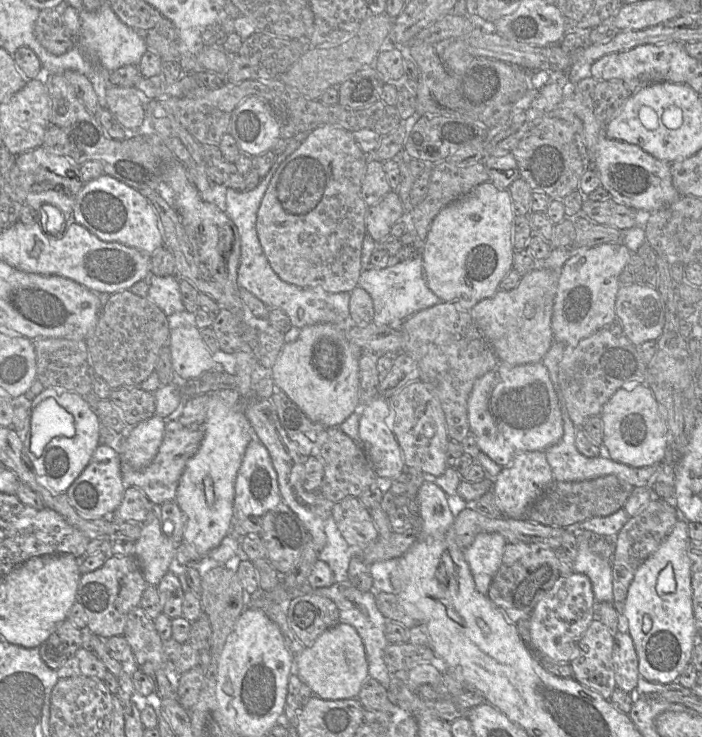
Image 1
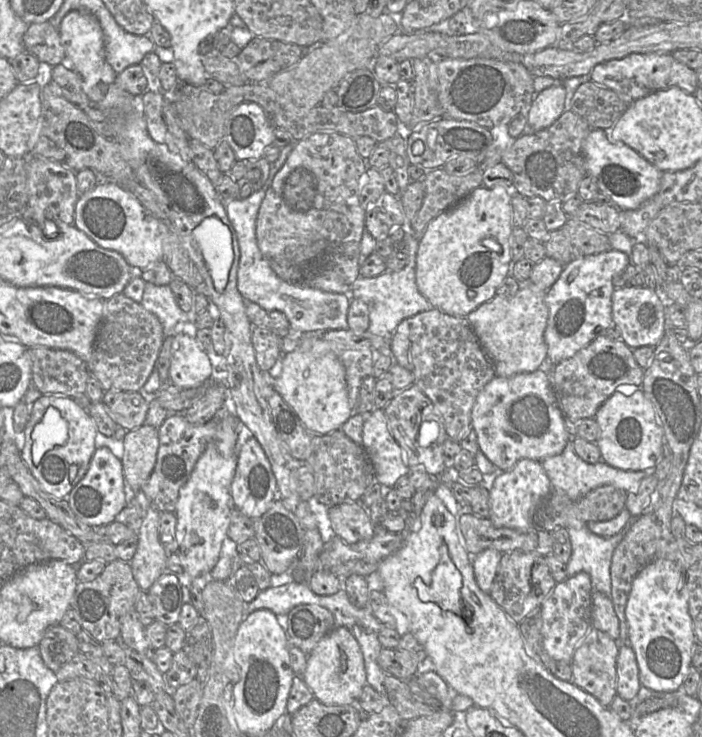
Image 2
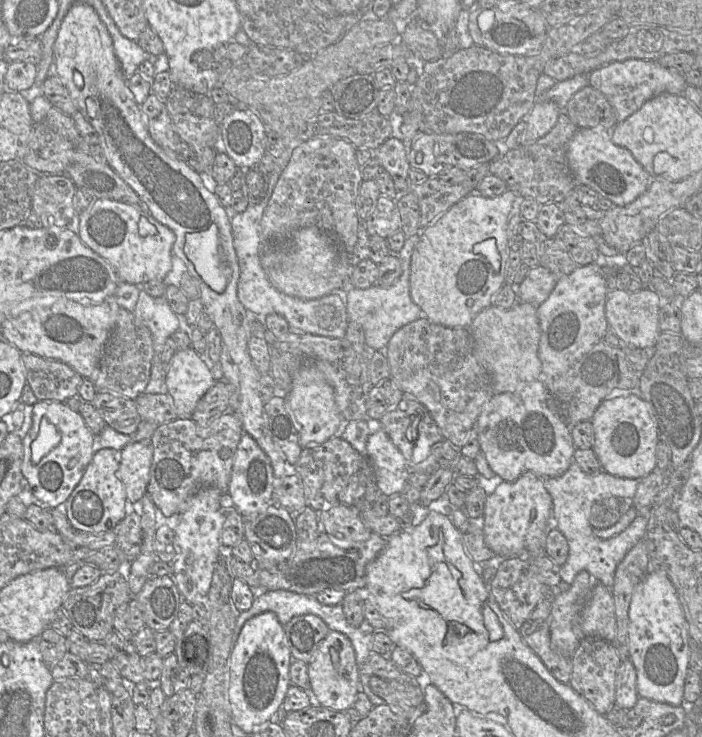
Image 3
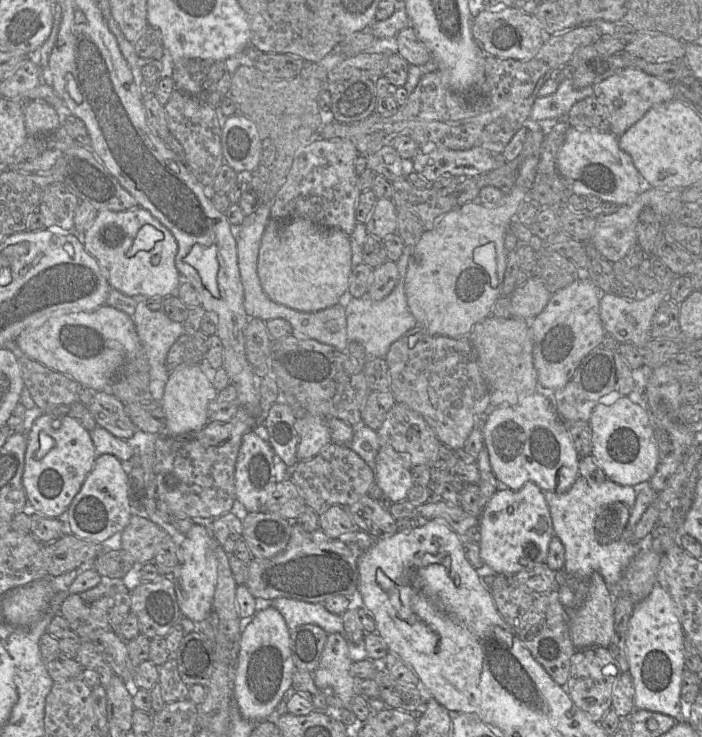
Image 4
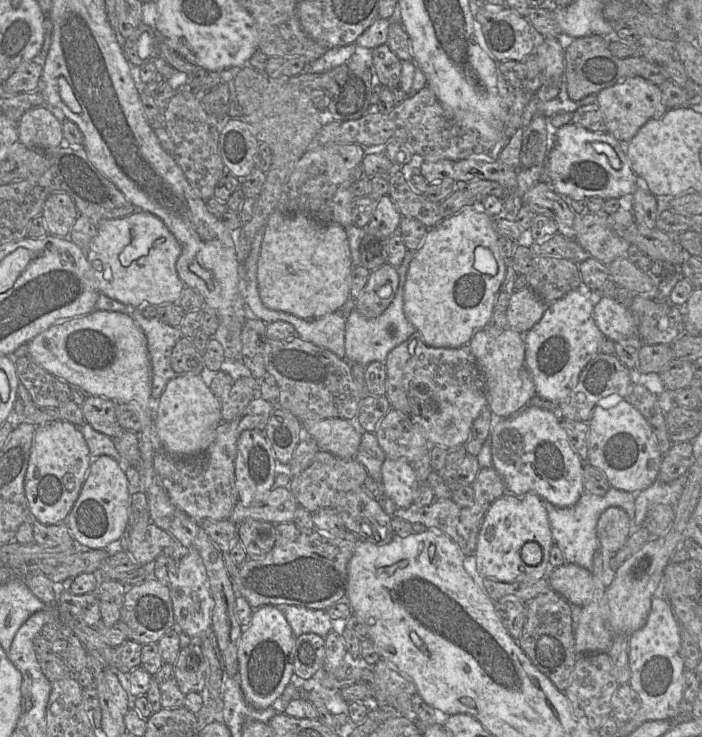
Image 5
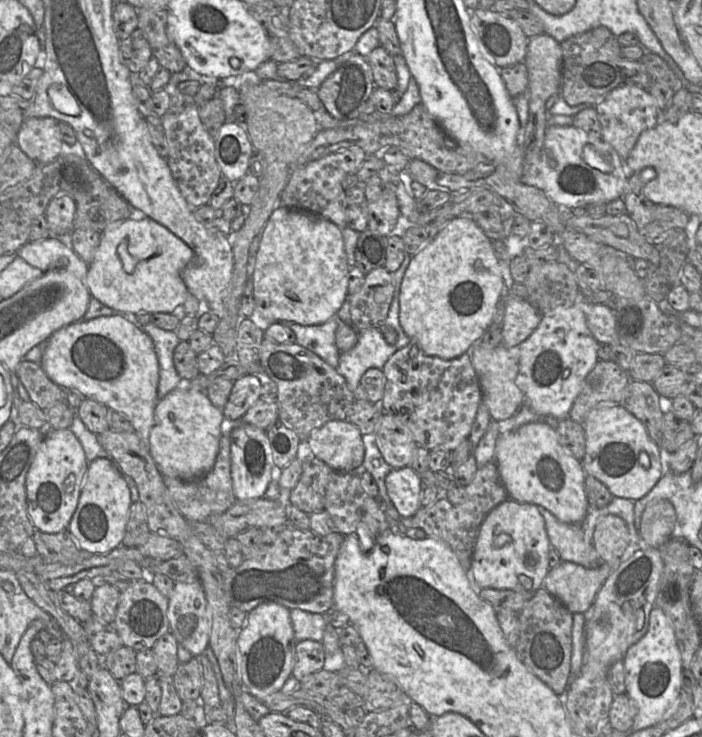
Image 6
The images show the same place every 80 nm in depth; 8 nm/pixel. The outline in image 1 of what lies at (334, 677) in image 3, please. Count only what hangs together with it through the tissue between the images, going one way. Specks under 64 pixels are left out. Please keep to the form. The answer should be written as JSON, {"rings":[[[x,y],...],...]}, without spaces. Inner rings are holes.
{"rings":[[[339,622],[323,632],[314,643],[295,657],[294,670],[312,693],[324,700],[356,698],[369,677],[364,644],[356,629]]]}

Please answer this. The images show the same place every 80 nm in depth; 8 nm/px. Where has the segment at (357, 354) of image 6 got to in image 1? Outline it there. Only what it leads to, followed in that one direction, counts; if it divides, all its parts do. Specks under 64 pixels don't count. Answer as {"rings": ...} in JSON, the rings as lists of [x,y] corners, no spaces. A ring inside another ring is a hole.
{"rings":[[[405,211],[402,220],[406,225],[406,232],[414,237],[416,255],[406,262],[399,262],[398,257],[389,257],[388,266],[376,269],[368,266],[361,271],[358,286],[366,290],[372,298],[374,316],[372,322],[376,325],[400,325],[401,322],[415,313],[442,302],[427,286],[423,269],[422,251],[424,242],[418,238],[412,220],[412,211]]]}

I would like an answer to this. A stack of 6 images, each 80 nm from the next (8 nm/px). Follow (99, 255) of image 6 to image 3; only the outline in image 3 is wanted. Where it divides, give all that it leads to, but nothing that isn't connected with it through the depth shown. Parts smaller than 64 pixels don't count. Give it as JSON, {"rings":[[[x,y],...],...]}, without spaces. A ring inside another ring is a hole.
{"rings":[[[96,199],[89,208],[78,215],[78,224],[80,239],[112,265],[120,282],[142,285],[152,280],[163,281],[172,269],[175,235],[149,213],[148,207],[141,209],[111,199]]]}

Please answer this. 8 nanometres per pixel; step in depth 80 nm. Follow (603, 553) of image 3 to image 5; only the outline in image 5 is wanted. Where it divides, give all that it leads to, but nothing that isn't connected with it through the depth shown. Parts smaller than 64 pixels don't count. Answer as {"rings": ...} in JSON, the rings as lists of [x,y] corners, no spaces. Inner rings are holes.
{"rings":[[[610,487],[604,496],[597,496],[584,490],[579,500],[569,507],[557,507],[544,501],[552,531],[553,544],[562,551],[566,563],[576,564],[591,571],[593,557],[599,550],[597,538],[597,523],[601,514],[609,507],[616,506],[626,511],[630,519],[630,534],[638,528],[634,526],[635,499],[631,492]]]}

